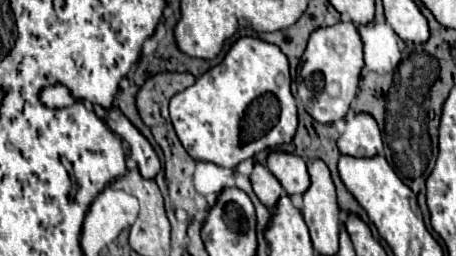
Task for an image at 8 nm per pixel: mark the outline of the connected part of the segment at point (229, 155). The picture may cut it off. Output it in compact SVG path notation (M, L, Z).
M253 36L239 38L227 52L223 62L211 68L209 78L197 78L193 86L171 98L169 114L183 148L193 160L213 162L223 168L235 170L237 164L253 158L261 150L289 144L293 140L293 134L297 130L297 104L291 94L289 62L275 44L267 44Z

